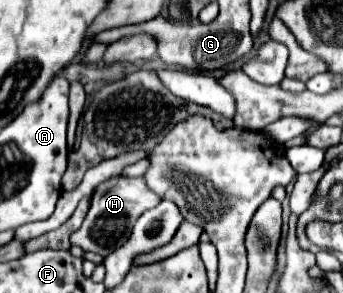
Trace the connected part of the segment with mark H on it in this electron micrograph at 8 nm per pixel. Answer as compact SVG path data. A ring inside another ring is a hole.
M131 176L109 178L95 188L91 208L81 228L71 236L71 242L75 246L81 246L85 252L97 252L101 256L107 256L127 242L137 218L145 210L155 208L159 202L161 198L153 194L153 190L149 190L149 186L145 184L145 178L131 178Z

